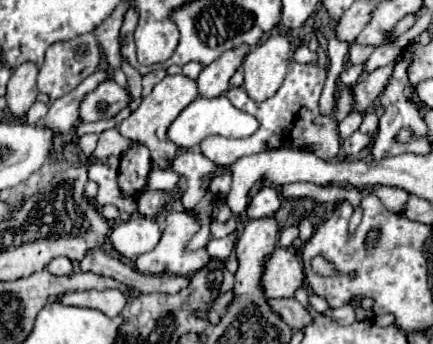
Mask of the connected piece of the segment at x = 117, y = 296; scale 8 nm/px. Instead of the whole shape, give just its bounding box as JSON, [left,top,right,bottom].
[60,289,128,317]

